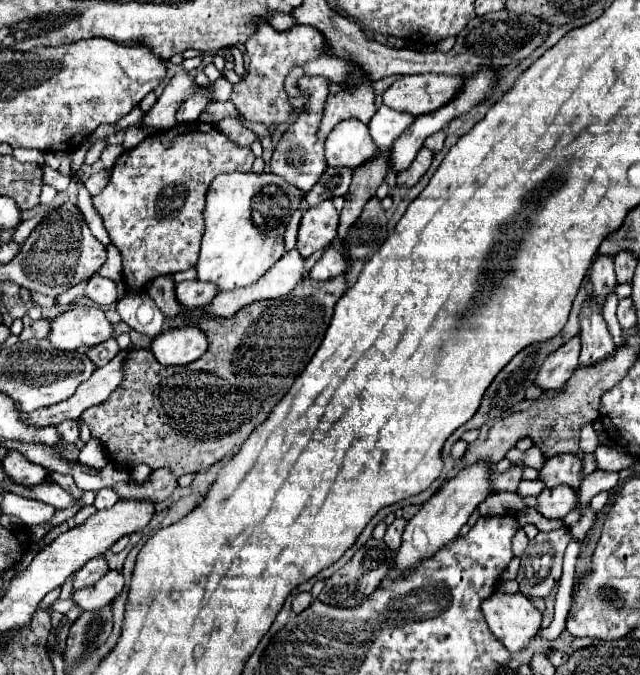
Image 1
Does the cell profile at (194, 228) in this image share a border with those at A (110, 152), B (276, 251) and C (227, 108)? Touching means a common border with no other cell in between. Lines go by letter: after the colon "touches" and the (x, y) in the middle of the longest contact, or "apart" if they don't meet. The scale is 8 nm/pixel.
A: touches (117, 159)
B: touches (204, 207)
C: touches (207, 121)

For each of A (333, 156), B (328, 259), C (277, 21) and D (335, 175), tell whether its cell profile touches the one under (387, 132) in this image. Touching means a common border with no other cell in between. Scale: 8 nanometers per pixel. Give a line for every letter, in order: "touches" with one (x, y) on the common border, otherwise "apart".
A: touches (373, 138)
B: apart
C: apart
D: apart

